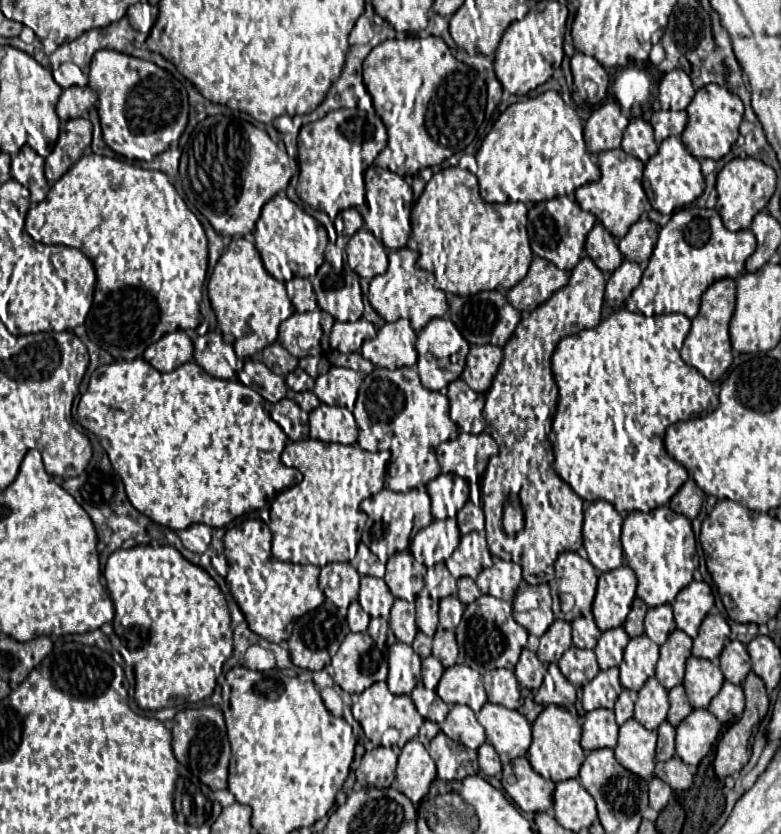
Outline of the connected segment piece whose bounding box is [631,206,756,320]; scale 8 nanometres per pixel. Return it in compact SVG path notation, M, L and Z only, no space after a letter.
M690 206L674 212L658 234L642 282L631 294L636 311L645 316L680 312L692 320L700 310L700 298L708 286L716 280L742 274L744 262L752 256L752 250L756 250L756 236L752 230L726 230L718 210Z

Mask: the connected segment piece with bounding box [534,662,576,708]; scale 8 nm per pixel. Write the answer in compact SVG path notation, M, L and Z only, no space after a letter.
M550 664L548 666L548 674L540 686L540 690L536 692L534 700L538 704L558 704L558 706L564 706L564 708L570 708L574 706L576 702L576 688L562 676L558 664Z

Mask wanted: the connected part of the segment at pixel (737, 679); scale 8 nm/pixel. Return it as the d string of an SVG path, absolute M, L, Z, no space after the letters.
M738 640L728 642L720 654L720 670L724 678L732 684L742 684L750 668L752 668L752 662L750 662L746 646Z

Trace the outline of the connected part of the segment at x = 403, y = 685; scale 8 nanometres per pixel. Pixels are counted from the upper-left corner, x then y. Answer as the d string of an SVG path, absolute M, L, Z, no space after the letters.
M396 642L390 646L388 656L388 688L392 694L410 694L414 686L420 682L420 656L412 650L412 646Z

